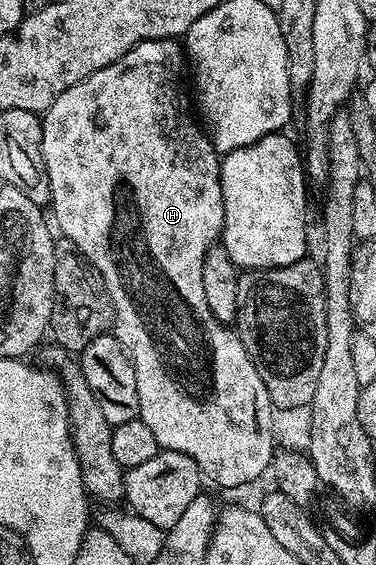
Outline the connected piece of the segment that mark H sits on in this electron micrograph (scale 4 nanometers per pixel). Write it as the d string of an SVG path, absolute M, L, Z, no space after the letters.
M178 40L142 41L140 45L135 45L128 53L121 55L121 59L109 63L109 67L101 67L81 83L61 91L61 95L57 95L42 114L41 151L49 175L49 209L50 212L55 212L54 224L57 229L59 224L58 232L68 237L87 258L88 263L97 270L111 300L115 312L114 335L126 349L137 375L138 420L143 421L145 427L149 427L149 431L153 431L160 450L168 449L181 455L189 455L189 459L197 463L200 474L206 480L208 477L213 484L220 485L223 489L235 489L238 485L247 485L250 481L257 480L263 472L266 474L272 468L272 458L277 452L277 440L271 419L273 406L269 399L269 391L265 391L265 383L261 383L261 375L257 375L257 367L245 351L238 332L234 328L222 325L209 311L209 303L205 303L205 287L201 284L201 263L207 250L220 240L223 231L223 196L219 178L221 157L215 152L210 136L201 128L196 114L190 113L193 101L192 98L191 101L187 98L187 89L183 86L183 61L185 65L185 49Z

